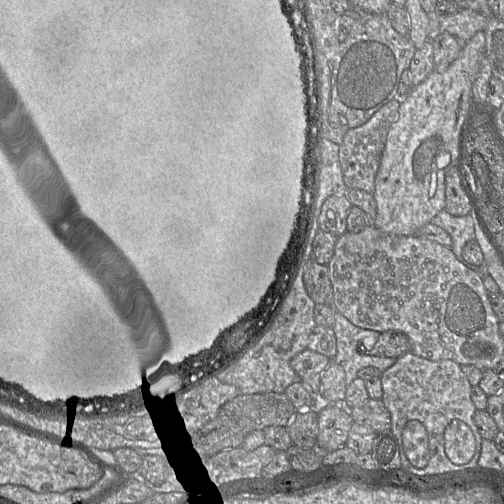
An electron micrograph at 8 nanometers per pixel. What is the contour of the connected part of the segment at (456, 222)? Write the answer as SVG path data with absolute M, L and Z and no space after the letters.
M445 209L440 211L432 220L431 223L444 229L452 239L451 250L457 259L467 265L470 269L476 271L481 277L487 274L486 265L476 266L467 263L462 257L462 251L465 244L475 239L474 222L472 215L453 216Z

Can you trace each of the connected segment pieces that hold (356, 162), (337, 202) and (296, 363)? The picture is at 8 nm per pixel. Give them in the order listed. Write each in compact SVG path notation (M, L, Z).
M396 95L394 99L384 104L363 125L346 132L339 146L339 163L344 183L348 189L359 189L373 194L375 177L379 168L381 156L389 128L395 122L403 97Z
M331 196L322 205L318 225L323 232L339 237L347 232L347 216L352 204L346 196Z
M305 350L291 361L291 367L301 382L315 397L318 397L322 374L331 360L316 352Z

